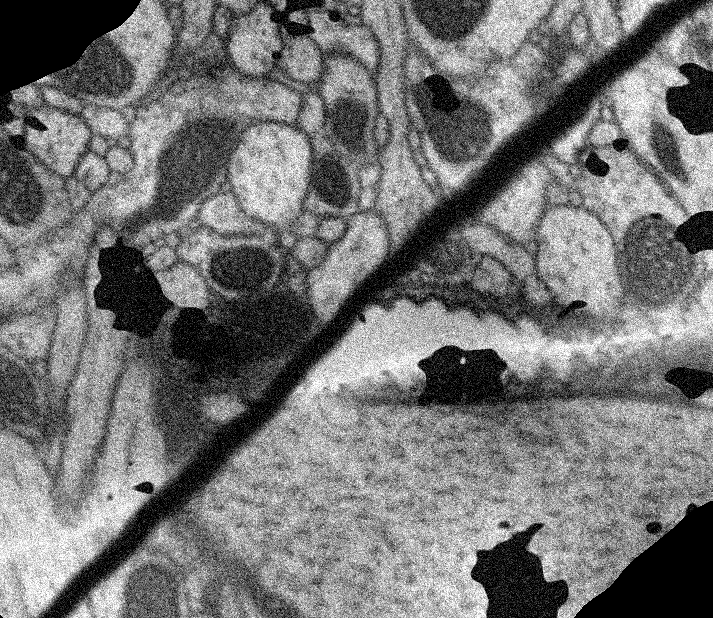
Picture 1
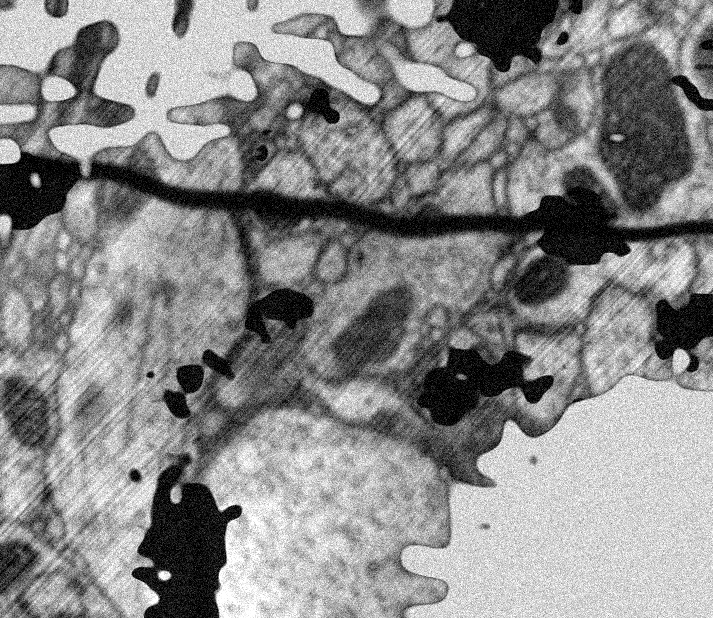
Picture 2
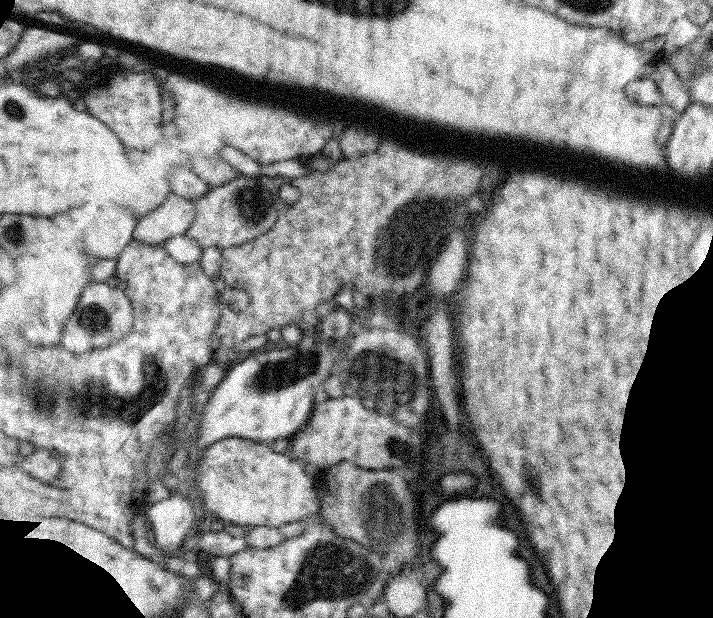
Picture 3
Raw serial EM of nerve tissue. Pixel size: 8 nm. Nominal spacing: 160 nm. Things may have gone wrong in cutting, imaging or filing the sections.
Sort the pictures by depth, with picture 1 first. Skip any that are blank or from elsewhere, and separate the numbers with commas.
1, 2, 3

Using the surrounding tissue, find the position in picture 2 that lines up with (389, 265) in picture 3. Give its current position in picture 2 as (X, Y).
(391, 351)

